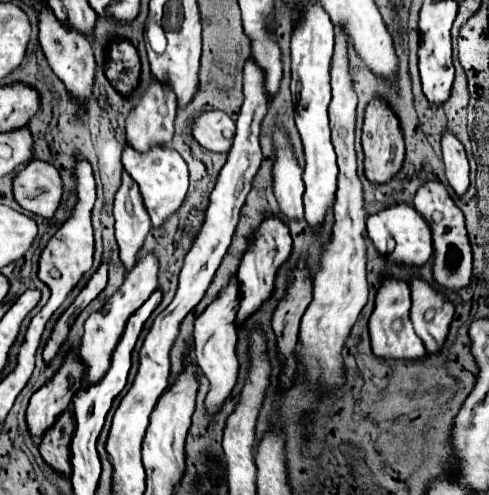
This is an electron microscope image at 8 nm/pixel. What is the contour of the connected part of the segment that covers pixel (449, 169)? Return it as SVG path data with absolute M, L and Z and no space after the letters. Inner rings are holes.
M445 130L441 136L441 152L445 162L445 174L451 188L457 196L465 194L469 188L469 162L463 144L449 130Z

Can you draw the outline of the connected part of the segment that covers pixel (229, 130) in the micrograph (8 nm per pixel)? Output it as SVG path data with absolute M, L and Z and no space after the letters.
M219 110L201 112L191 126L191 136L197 140L203 148L213 152L227 152L229 144L233 142L235 122Z

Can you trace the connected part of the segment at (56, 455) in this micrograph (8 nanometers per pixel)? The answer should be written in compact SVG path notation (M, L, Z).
M65 410L55 424L43 434L43 440L39 444L39 452L43 456L43 460L57 472L71 476L71 452L69 452L69 444L71 444L71 436L75 432L75 420L73 414L69 410Z

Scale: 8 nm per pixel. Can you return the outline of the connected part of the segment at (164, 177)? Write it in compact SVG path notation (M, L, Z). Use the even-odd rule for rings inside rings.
M131 144L125 146L121 162L125 170L131 174L131 178L139 184L141 196L145 202L145 208L151 216L153 226L161 226L185 200L185 192L189 186L189 174L187 174L187 164L181 158L179 152L175 152L169 146L153 146L147 152L137 152Z

